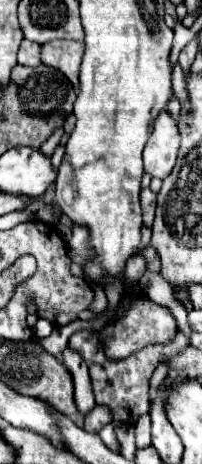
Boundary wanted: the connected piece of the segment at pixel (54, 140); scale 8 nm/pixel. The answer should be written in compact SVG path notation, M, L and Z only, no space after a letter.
M56 130L42 146L40 146L40 150L42 152L46 152L46 156L50 156L52 152L54 152L54 148L60 144L60 138L62 138L62 134L64 134L64 130Z

